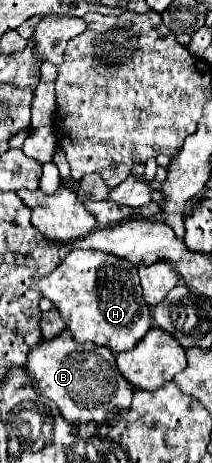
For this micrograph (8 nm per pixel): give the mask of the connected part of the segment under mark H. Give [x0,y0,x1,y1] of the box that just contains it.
[40,250,152,352]

